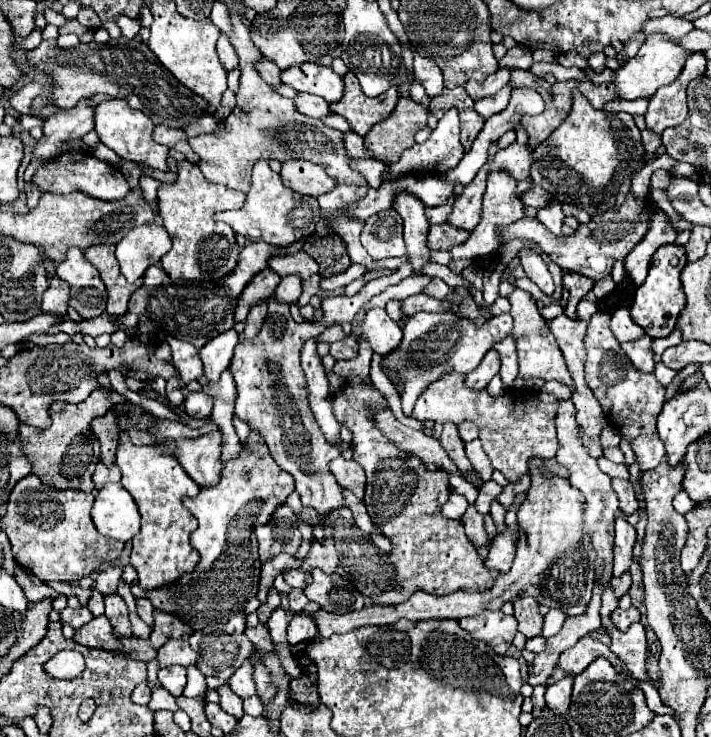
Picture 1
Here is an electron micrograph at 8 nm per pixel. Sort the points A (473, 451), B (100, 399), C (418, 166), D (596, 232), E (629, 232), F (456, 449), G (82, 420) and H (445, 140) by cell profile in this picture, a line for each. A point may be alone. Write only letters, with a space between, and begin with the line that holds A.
A
B G
C H
D E
F

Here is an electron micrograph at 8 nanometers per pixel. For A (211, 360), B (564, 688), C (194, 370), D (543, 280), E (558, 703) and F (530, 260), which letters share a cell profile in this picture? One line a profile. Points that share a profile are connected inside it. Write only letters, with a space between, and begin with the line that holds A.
A
B E
C
D F

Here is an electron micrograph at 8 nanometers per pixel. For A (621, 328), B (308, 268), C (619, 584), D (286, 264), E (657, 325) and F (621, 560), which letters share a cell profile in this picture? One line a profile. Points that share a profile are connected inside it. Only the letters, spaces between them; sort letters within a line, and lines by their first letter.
A
B D
C
E
F

